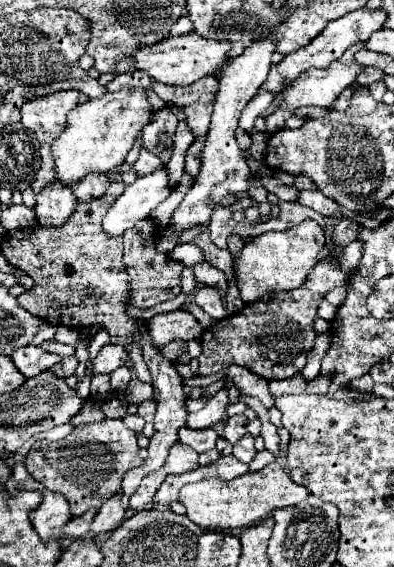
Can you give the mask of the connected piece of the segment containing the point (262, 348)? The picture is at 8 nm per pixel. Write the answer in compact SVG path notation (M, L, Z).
M341 251L319 261L313 271L309 271L307 281L301 287L285 293L267 293L257 303L249 303L239 313L229 315L205 329L201 335L203 353L199 357L199 375L211 375L219 369L227 369L229 365L243 365L267 381L289 379L299 373L305 367L307 353L315 341L313 319L317 315L319 301L331 289L347 283L347 275L335 261L331 261L339 255Z

